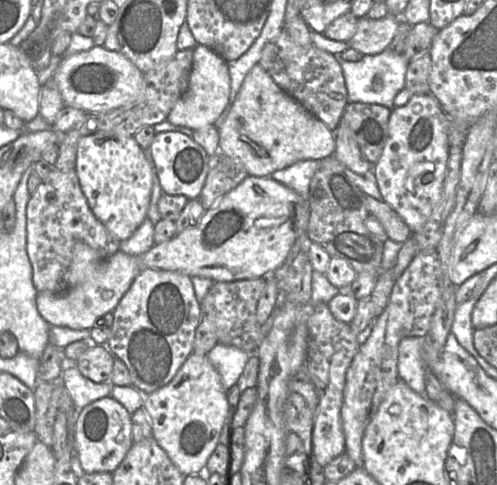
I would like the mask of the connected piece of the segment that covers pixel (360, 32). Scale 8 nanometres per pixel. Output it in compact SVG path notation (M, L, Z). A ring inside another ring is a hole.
M387 15L379 19L362 17L358 19L357 28L348 42L363 55L375 55L386 50L391 43L398 27L396 17Z

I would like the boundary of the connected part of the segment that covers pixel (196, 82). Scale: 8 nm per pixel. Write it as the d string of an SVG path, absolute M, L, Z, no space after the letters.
M197 44L193 49L192 70L186 92L167 116L167 121L176 126L201 130L214 125L224 111L230 95L231 79L228 62L209 47Z

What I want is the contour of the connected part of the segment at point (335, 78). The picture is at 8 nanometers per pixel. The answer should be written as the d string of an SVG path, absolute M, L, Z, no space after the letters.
M282 29L264 46L259 65L303 108L322 121L331 131L336 129L349 101L342 69L333 54L313 44L301 46Z

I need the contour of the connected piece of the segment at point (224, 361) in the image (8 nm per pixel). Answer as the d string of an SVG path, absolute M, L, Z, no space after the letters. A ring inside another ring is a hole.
M217 343L206 356L219 373L225 391L237 385L248 361L248 354L245 351L231 345Z

